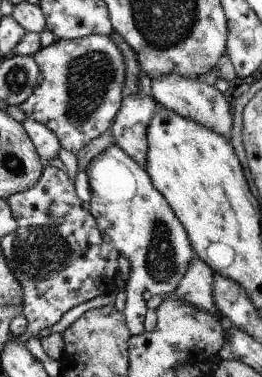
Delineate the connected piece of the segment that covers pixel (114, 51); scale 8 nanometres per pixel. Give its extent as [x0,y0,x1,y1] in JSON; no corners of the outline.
[18,34,125,153]

